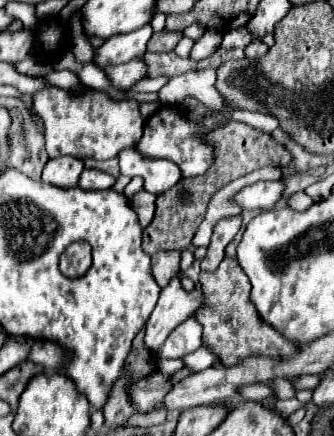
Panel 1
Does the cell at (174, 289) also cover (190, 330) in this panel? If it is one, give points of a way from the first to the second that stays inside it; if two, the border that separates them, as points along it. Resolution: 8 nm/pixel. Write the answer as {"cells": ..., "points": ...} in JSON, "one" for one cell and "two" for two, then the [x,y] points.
{"cells":"two","points":[[151,351],[156,351],[162,346],[170,332],[174,331],[174,328],[177,328],[182,322],[194,318]]}

